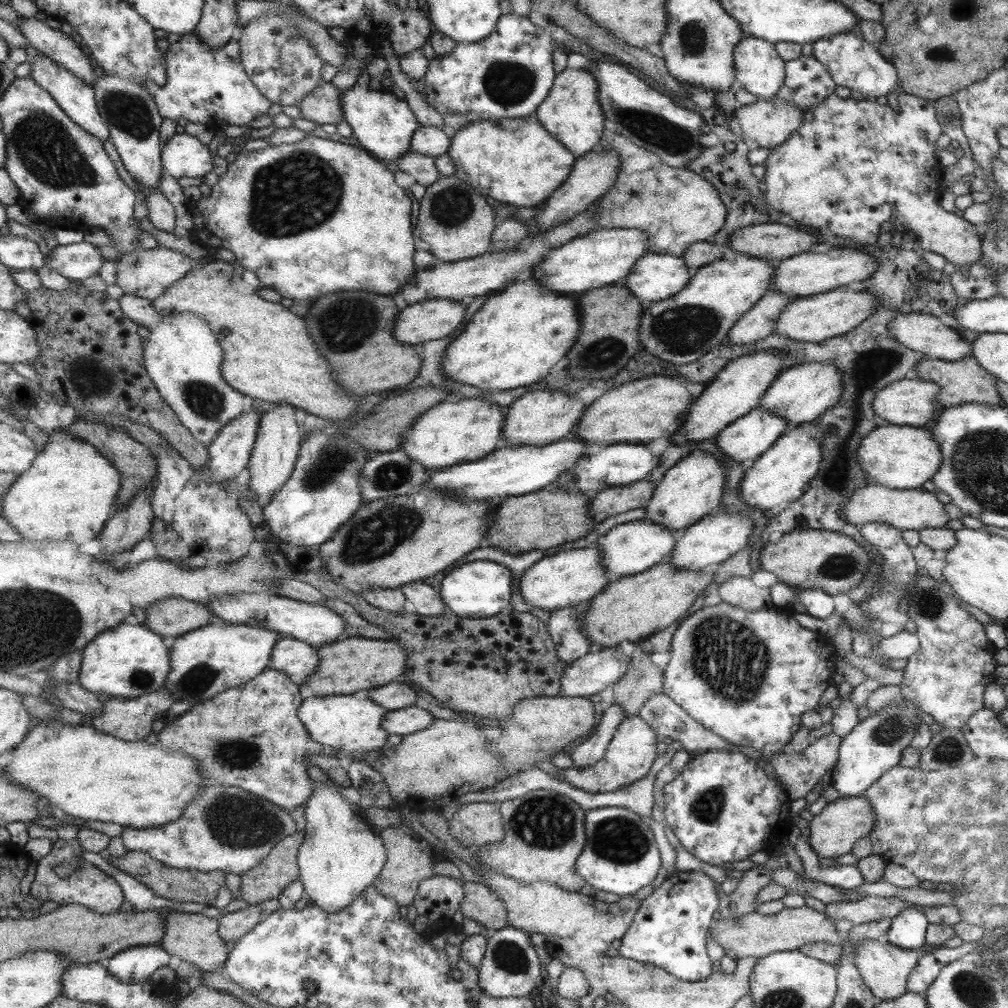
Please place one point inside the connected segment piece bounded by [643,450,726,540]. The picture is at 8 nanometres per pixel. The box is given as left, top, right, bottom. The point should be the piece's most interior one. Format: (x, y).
(688, 491)

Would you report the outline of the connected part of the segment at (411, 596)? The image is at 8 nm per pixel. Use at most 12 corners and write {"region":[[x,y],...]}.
{"region":[[403,584],[406,601],[421,616],[447,612],[435,585]]}

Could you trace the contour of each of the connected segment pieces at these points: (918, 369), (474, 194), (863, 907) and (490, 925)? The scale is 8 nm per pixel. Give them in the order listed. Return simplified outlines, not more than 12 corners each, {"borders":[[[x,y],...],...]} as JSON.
{"borders":[[[972,354],[924,358],[912,375],[938,385],[944,408],[1002,404],[995,377]],[[455,174],[419,201],[416,236],[435,260],[487,253],[493,210]],[[865,896],[825,905],[826,916],[853,925],[912,908],[899,898]],[[462,881],[459,911],[491,932],[509,925],[502,900]]]}

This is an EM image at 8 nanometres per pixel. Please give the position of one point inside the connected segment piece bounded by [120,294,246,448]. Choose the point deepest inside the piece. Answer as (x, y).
(183, 357)

